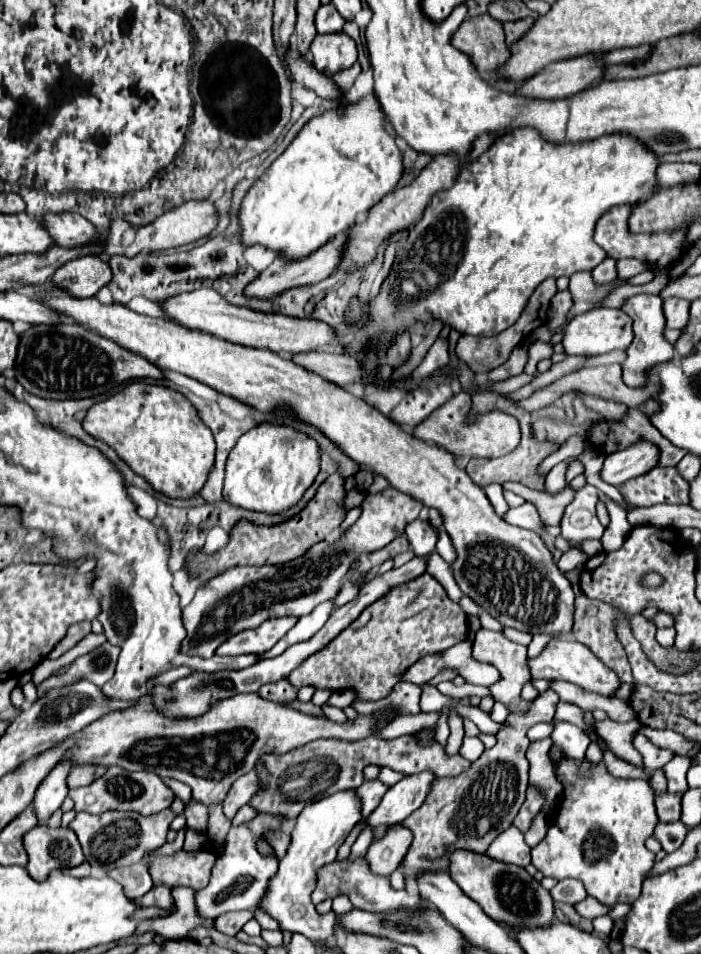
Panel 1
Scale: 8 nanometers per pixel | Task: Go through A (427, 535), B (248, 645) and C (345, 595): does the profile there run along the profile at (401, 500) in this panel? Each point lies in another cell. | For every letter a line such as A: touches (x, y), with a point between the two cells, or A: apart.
A: touches (408, 525)
B: touches (255, 627)
C: touches (340, 589)

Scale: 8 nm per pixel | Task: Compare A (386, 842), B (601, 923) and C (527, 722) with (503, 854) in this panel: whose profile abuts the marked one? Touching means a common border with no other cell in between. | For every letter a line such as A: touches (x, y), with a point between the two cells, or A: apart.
A: apart
B: apart
C: touches (498, 836)

